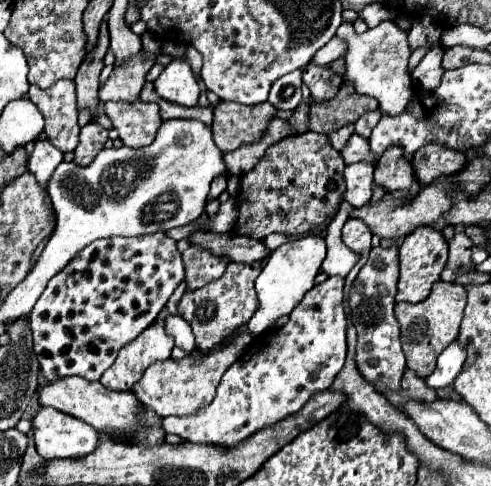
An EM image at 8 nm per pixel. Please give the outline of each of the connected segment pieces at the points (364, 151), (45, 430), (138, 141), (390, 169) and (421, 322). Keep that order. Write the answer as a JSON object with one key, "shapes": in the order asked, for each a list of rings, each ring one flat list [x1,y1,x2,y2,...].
{"shapes":[[[356,134,350,136,348,144,340,150,342,158,344,158,344,164,354,164,354,162,360,162,360,160,368,160,372,162,372,156,368,156,368,142]],[[40,406,40,410,36,412,36,416,32,418,32,426,34,426,34,442,36,442,36,450,44,460,58,460,58,458,84,458,90,452,96,450,98,446,98,432,74,418,68,416,64,412,58,412,56,408,48,408,48,406]],[[106,102,106,114,118,130,120,140,134,148,150,144,156,138,158,126,162,124,160,108,156,102]],[[390,148,376,164,374,182,382,186,388,194,402,190,406,200,412,200,418,190,420,182,412,176,412,166,408,160,400,160,400,148]],[[438,280,432,286,432,292,426,300,416,304,410,302,396,304,394,312,400,322,400,340,402,340,402,350,406,354,406,366,412,372,416,372,416,376,420,378,430,376,436,368,438,354,456,340,464,306,466,306,466,288,456,282,442,282,442,280]]]}

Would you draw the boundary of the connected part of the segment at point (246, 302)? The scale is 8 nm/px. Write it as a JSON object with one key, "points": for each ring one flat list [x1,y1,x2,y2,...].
{"points":[[230,262,226,266,226,272,218,280,212,280,198,290,184,292,182,300,178,302,178,312,192,326,198,348,212,348,220,344,220,340,224,340,240,324,246,324,254,316,254,312,258,310,254,280,258,278,260,270,262,262,250,262,250,264]]}

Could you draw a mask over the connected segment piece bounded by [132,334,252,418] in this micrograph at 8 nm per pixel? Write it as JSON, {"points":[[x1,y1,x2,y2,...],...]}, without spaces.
{"points":[[240,334,232,346,208,356,208,360,202,360,200,364,192,364,192,360,182,358,182,360,166,360,160,364,152,364,142,376,142,380,132,388,132,392,138,396,138,400,156,412,158,416,194,416,198,410,202,410,208,402,212,402,216,394,216,386,220,384,222,374,228,370,232,362,238,360,246,352,246,348,252,342,252,334]]}

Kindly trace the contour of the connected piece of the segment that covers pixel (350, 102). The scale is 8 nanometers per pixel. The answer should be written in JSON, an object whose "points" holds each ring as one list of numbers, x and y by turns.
{"points":[[344,82,336,98,328,100,328,104,312,104,310,106,310,130,320,134,330,134,346,124,354,124,360,112,376,110,378,100,372,96,356,94,352,84]]}

